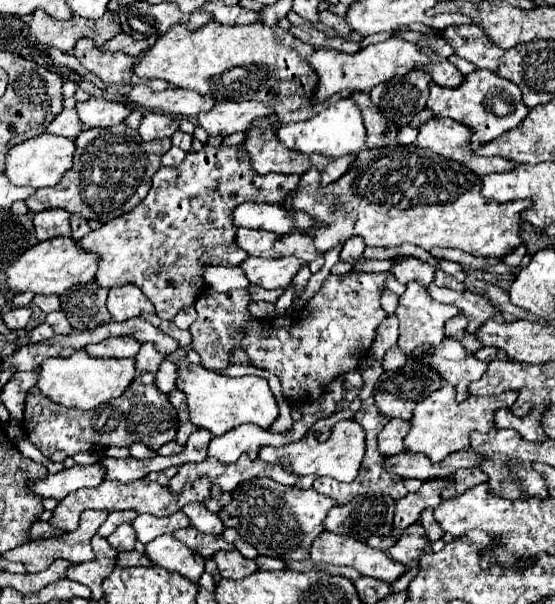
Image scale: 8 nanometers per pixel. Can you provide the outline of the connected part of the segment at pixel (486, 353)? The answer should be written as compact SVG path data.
M481 347L479 351L473 353L473 357L477 357L479 361L485 361L485 363L489 363L493 359L507 359L505 353L501 353L501 349L493 349L493 347Z

